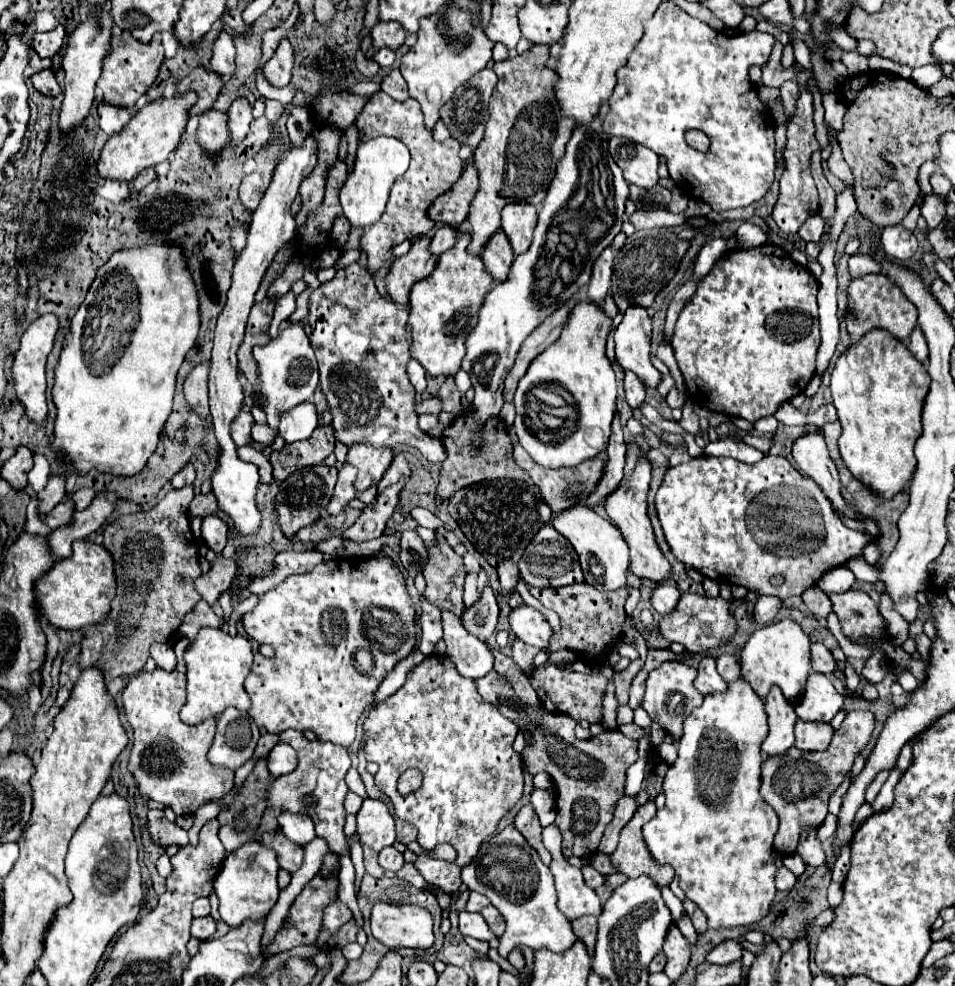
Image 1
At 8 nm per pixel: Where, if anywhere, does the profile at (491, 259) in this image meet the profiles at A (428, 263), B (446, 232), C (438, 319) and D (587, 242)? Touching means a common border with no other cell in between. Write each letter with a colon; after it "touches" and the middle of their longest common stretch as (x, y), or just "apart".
A: apart
B: apart
C: touches (486, 269)
D: touches (508, 272)

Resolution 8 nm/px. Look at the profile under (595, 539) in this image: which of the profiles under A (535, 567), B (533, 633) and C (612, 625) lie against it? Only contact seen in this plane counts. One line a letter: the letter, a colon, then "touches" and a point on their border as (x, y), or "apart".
A: touches (572, 548)
B: apart
C: touches (601, 590)

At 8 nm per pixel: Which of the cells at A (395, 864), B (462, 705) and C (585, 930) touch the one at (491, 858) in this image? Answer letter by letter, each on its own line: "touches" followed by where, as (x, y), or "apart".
A: apart
B: touches (468, 863)
C: touches (574, 931)

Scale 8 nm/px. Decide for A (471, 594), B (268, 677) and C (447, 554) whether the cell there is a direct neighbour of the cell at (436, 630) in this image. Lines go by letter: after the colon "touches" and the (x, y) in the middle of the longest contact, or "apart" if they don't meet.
A: apart
B: touches (418, 633)
C: touches (432, 603)

